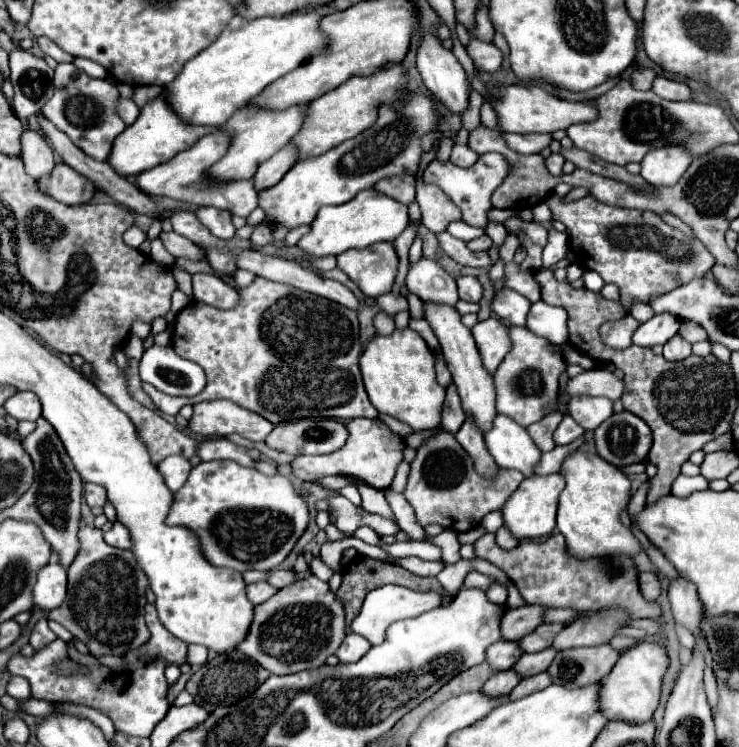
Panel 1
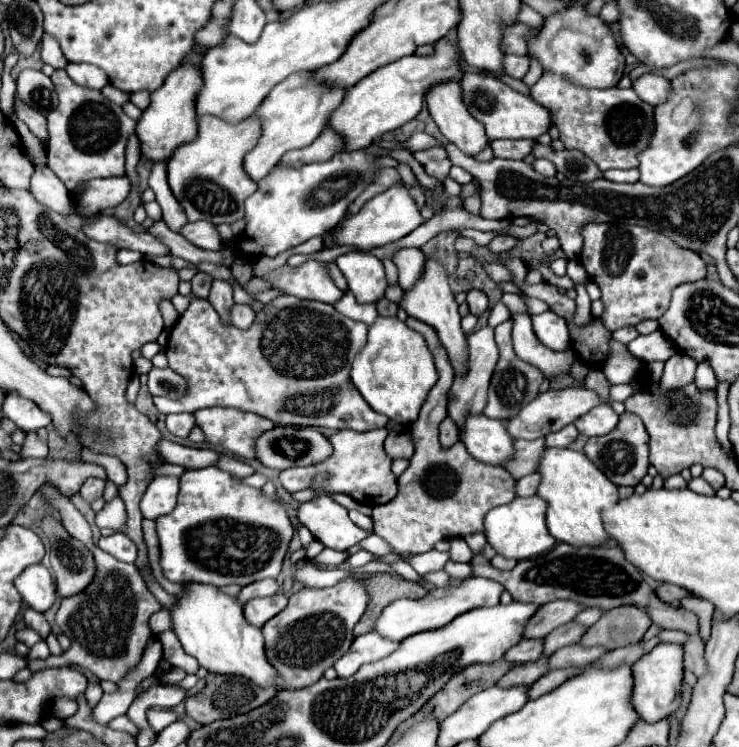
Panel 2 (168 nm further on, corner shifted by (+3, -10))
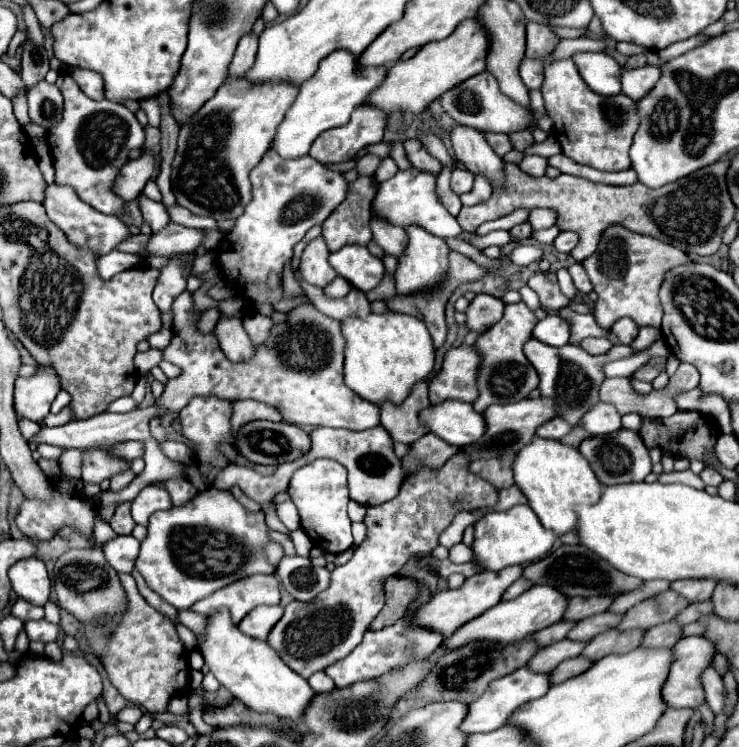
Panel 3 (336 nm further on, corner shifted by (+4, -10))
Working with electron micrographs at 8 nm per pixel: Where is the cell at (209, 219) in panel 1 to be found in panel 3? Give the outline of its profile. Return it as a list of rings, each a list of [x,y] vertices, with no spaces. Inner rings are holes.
[[[170,222],[162,232],[150,236],[148,242],[148,254],[150,256],[170,256],[170,254],[186,254],[186,252],[196,252],[202,246],[206,232],[180,226]]]

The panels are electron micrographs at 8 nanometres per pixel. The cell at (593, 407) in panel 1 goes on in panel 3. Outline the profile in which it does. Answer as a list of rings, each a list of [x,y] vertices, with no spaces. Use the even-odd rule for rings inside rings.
[[[596,404],[596,408],[590,408],[584,418],[578,424],[590,434],[612,434],[620,428],[620,414],[612,404]]]

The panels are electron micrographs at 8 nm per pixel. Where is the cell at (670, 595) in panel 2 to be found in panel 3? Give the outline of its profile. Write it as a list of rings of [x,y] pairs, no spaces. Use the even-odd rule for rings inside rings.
[[[676,580],[672,582],[672,590],[684,596],[688,604],[710,600],[714,586],[716,586],[714,580]]]

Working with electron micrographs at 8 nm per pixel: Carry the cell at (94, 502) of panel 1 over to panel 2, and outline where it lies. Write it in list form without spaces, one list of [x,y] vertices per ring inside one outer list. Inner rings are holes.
[[[87,478],[83,488],[81,488],[81,496],[87,502],[93,502],[95,498],[103,496],[103,488],[105,488],[105,480],[101,480],[101,478]]]

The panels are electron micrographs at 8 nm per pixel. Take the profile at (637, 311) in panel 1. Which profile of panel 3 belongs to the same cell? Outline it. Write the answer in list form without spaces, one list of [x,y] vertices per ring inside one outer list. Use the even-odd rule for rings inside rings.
[[[642,326],[636,340],[632,342],[632,348],[648,348],[650,344],[654,344],[660,338],[660,330],[654,326]]]

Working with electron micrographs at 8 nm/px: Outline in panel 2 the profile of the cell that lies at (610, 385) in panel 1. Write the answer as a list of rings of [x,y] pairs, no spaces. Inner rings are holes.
[[[563,388],[563,390],[547,390],[545,394],[539,394],[531,404],[521,408],[513,418],[507,420],[507,432],[511,434],[513,440],[523,438],[523,440],[537,440],[547,436],[549,432],[557,432],[563,426],[571,424],[577,416],[583,416],[589,412],[593,406],[603,404],[595,392],[587,388]]]

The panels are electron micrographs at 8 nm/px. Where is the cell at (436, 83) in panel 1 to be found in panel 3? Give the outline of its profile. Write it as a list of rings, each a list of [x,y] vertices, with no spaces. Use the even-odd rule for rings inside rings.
[[[454,124],[450,130],[454,156],[472,174],[484,174],[492,184],[502,184],[502,158],[494,154],[480,130]]]

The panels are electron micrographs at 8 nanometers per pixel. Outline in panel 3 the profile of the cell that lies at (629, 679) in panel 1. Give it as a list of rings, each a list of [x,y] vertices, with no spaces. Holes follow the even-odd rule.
[[[702,636],[680,638],[672,646],[674,662],[662,688],[668,708],[698,708],[704,702],[700,672],[712,662],[714,644]]]

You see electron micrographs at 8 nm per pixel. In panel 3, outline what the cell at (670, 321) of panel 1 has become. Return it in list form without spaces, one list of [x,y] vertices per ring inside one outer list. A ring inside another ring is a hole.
[[[536,338],[526,340],[524,344],[524,356],[530,360],[530,364],[536,368],[538,376],[540,376],[540,386],[538,390],[542,392],[542,396],[554,398],[554,402],[558,404],[558,416],[564,418],[568,424],[576,426],[578,420],[600,402],[598,398],[598,388],[604,380],[602,374],[602,364],[610,362],[610,360],[620,360],[620,358],[628,358],[636,354],[634,348],[630,346],[612,346],[606,354],[600,356],[590,356],[582,346],[574,346],[574,344],[566,344],[562,348],[554,348],[548,344],[542,344]]]

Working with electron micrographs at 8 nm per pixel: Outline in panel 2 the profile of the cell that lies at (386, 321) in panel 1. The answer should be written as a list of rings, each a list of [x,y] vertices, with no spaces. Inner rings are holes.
[[[385,296],[377,302],[377,312],[379,312],[379,316],[395,316],[397,314],[397,304],[395,302],[391,302],[391,300],[387,300]]]

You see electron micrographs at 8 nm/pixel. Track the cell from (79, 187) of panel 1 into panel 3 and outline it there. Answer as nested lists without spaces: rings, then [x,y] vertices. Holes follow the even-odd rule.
[[[144,152],[138,160],[128,160],[116,178],[116,186],[112,192],[116,192],[126,202],[136,200],[136,196],[142,192],[144,184],[152,178],[154,172],[154,156]]]

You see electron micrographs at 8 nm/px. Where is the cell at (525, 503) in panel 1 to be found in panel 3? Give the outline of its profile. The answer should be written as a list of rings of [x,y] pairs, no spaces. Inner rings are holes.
[[[526,504],[512,506],[502,512],[488,512],[474,524],[474,530],[476,530],[474,544],[472,544],[472,550],[476,554],[474,562],[492,572],[498,572],[498,570],[502,570],[506,566],[514,566],[514,564],[536,562],[550,552],[550,548],[556,540],[556,536],[540,524],[534,510]]]

